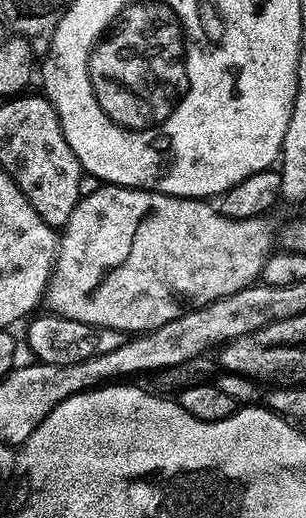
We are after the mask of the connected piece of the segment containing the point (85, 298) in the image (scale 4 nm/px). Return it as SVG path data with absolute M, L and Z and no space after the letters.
M100 185L96 193L81 196L72 209L72 217L68 217L66 226L61 228L58 240L58 258L54 260L54 272L50 275L50 284L46 286L45 302L51 303L57 314L87 323L89 327L105 329L107 332L126 331L122 333L141 333L172 321L187 308L203 307L217 299L228 297L240 289L251 286L261 276L266 258L276 247L276 227L266 217L257 219L233 219L224 217L214 208L213 202L204 199L185 199L175 195L165 195L159 191L142 191L138 187L116 187Z

